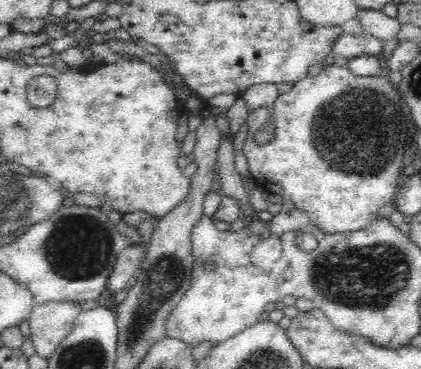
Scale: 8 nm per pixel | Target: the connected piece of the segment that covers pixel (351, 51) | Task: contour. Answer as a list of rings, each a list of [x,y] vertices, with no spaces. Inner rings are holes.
[[[363,32],[361,35],[354,36],[349,33],[341,33],[339,39],[335,41],[331,53],[333,55],[342,55],[347,60],[360,57],[359,55],[376,55],[383,51],[384,42],[377,37]]]

